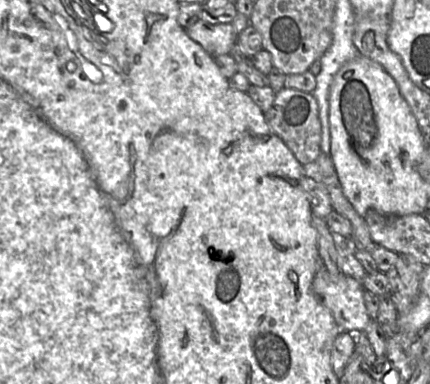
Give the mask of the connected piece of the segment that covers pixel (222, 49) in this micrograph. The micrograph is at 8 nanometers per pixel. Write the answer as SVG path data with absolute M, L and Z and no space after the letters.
M202 18L185 30L213 58L229 54L238 36L232 23L209 23Z

